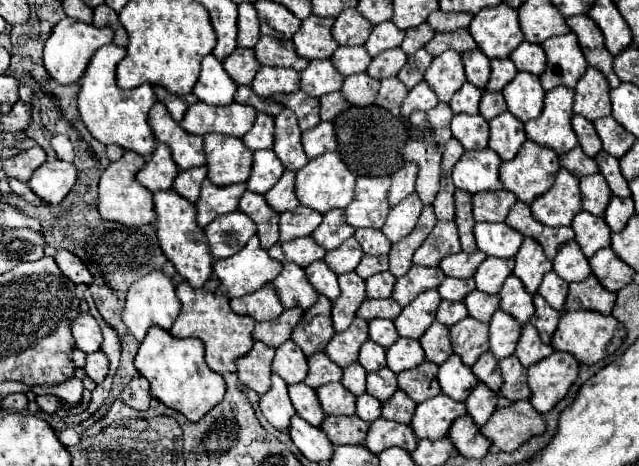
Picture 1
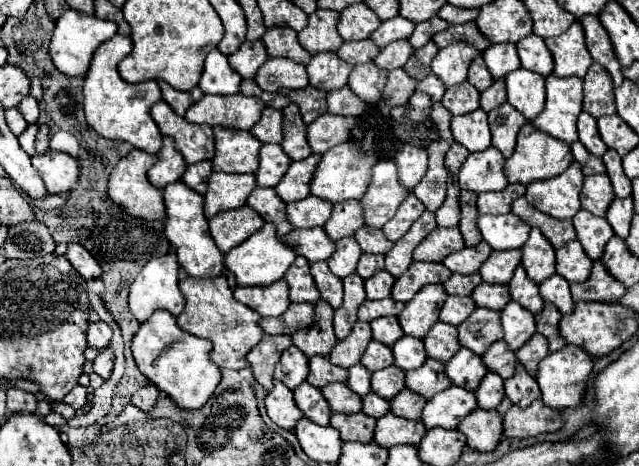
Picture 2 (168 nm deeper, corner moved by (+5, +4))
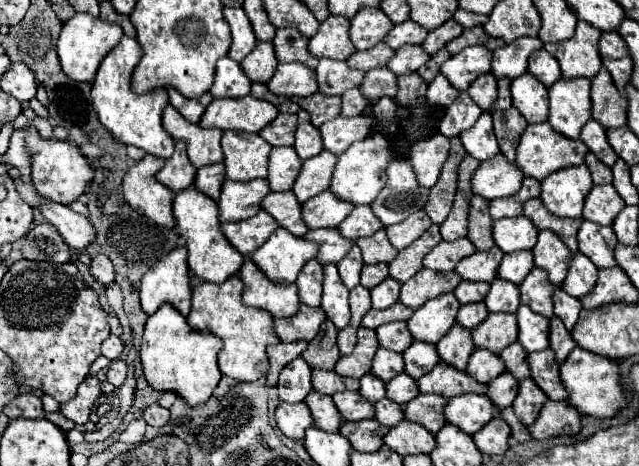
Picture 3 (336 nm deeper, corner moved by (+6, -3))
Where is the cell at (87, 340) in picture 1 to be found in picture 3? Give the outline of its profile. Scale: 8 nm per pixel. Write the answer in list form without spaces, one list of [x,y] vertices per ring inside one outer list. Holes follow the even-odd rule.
[[[110,335],[110,337],[108,337],[106,341],[102,341],[102,345],[100,345],[102,355],[108,357],[108,359],[112,359],[112,361],[122,355],[122,349],[124,349],[124,345],[122,345],[122,341],[120,341],[116,335]]]

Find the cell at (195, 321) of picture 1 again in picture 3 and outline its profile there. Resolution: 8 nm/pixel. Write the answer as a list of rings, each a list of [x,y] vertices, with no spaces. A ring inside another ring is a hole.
[[[232,275],[222,285],[200,283],[192,289],[192,309],[188,325],[196,331],[208,331],[222,339],[224,347],[218,353],[218,367],[222,375],[234,377],[236,381],[256,381],[268,371],[266,347],[278,343],[278,337],[272,329],[272,315],[268,311],[244,307],[242,299],[242,281],[238,275]]]

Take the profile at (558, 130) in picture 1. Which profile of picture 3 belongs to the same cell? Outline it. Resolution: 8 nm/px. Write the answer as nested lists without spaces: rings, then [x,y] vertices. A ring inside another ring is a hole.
[[[560,79],[548,89],[548,97],[550,127],[568,139],[578,139],[580,129],[592,117],[590,79]]]

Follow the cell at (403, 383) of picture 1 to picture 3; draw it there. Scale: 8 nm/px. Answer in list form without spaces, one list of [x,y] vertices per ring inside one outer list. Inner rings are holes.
[[[438,363],[430,373],[418,379],[418,391],[436,393],[436,395],[444,395],[450,399],[462,393],[486,393],[486,385],[474,381],[470,375],[466,377],[464,371]]]

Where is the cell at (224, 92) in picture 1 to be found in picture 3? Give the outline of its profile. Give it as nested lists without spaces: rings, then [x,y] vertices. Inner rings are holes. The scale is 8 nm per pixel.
[[[228,57],[216,63],[214,85],[210,87],[212,97],[244,97],[250,93],[250,81],[240,69],[240,65]]]

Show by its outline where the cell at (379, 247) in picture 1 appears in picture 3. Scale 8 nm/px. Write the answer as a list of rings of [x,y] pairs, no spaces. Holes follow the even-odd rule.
[[[384,229],[376,231],[374,235],[370,237],[364,237],[364,239],[358,239],[356,245],[360,247],[362,251],[362,257],[364,257],[364,263],[390,263],[398,251],[390,245]]]

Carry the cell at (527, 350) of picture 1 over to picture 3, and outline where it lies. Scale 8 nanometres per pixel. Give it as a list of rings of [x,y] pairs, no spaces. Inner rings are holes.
[[[544,349],[544,351],[538,351],[538,353],[530,353],[526,357],[526,361],[530,365],[530,377],[548,395],[548,399],[562,401],[566,397],[566,389],[560,383],[558,363],[554,359],[554,351]]]

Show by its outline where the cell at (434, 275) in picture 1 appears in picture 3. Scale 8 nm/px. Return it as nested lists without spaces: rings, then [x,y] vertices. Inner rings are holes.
[[[420,269],[412,279],[402,283],[400,303],[404,303],[410,309],[418,309],[428,299],[454,291],[460,281],[462,281],[462,277],[458,277],[458,273],[454,273],[454,271],[440,273],[440,271]]]

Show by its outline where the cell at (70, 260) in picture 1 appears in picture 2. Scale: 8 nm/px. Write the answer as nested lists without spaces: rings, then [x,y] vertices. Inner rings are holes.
[[[69,244],[69,252],[67,252],[69,262],[75,266],[75,270],[85,278],[99,278],[101,276],[101,266],[99,262],[89,254],[89,250],[83,250],[83,246],[79,244]]]

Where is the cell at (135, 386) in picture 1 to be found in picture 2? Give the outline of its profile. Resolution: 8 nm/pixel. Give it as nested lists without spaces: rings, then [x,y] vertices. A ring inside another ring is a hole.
[[[147,384],[145,390],[139,390],[139,394],[135,394],[135,398],[131,400],[137,408],[141,408],[143,412],[151,412],[157,404],[157,398],[159,398],[159,388],[155,388],[153,384]]]

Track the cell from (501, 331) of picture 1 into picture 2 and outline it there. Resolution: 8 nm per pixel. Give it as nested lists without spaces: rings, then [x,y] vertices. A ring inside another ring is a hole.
[[[511,300],[501,310],[501,322],[505,330],[503,340],[509,344],[511,350],[519,350],[525,342],[529,342],[537,334],[535,316],[515,300]]]

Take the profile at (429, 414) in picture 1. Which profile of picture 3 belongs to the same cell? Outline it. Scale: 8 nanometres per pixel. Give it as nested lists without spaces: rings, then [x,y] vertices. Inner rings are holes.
[[[464,393],[464,395],[452,397],[446,403],[444,419],[448,425],[454,425],[464,433],[472,435],[492,419],[492,411],[494,411],[494,405],[486,395]]]

